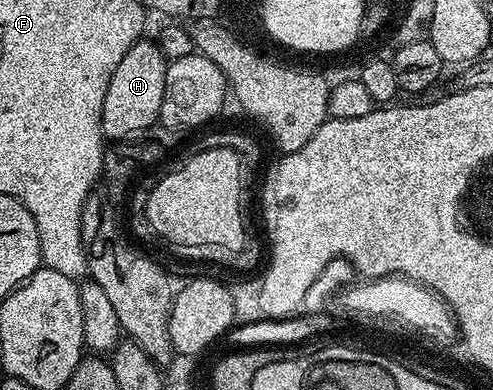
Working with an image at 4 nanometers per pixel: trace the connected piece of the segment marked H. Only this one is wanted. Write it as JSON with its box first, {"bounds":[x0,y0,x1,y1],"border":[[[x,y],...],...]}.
{"bounds":[101,40,167,140],"border":[[[142,40],[134,44],[127,51],[127,56],[123,56],[123,60],[119,60],[119,68],[115,68],[115,76],[111,76],[111,84],[107,84],[107,96],[103,96],[103,112],[101,113],[101,132],[106,139],[112,140],[112,138],[125,138],[121,140],[129,140],[132,134],[141,134],[148,126],[157,126],[161,109],[163,108],[163,88],[167,84],[167,59],[164,52],[161,50],[160,45],[156,41],[148,42],[148,40]]]}

